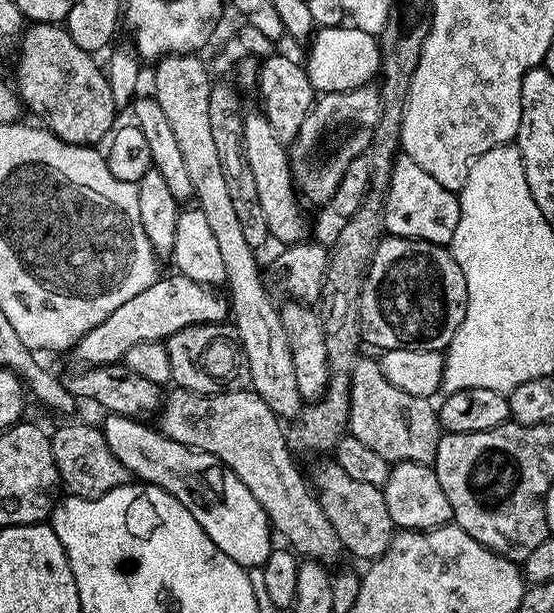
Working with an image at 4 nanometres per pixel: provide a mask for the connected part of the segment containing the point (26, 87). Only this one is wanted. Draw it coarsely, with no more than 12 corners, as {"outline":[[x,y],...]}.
{"outline":[[64,25],[20,35],[16,93],[56,138],[114,129],[106,71]]}

